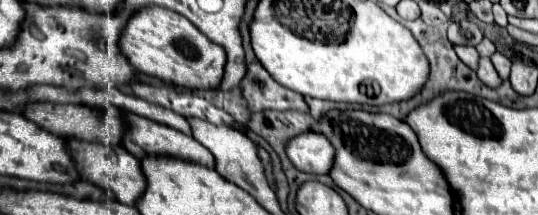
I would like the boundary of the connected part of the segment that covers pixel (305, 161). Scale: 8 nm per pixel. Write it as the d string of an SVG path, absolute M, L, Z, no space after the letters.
M310 131L300 137L294 137L294 141L288 141L286 153L296 165L296 169L304 173L328 175L334 165L336 149L326 135Z

